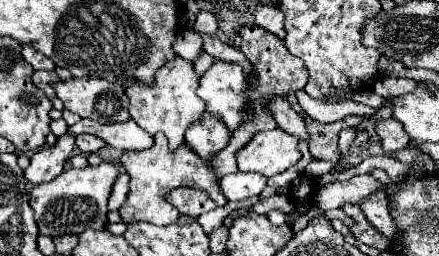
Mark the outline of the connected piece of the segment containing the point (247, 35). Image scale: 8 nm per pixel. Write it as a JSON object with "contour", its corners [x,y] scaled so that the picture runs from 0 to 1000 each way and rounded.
{"contour":[[[565,98],[547,121],[547,145],[551,145],[551,176],[547,176],[547,199],[565,223],[565,238],[579,254],[579,277],[583,277],[583,301],[579,301],[579,324],[565,324],[565,410],[560,410],[560,441],[574,449],[574,473],[560,473],[556,488],[547,488],[547,504],[538,504],[538,520],[524,520],[524,543],[519,543],[519,566],[492,598],[474,645],[478,660],[497,684],[497,691],[510,691],[519,676],[538,676],[542,668],[542,645],[538,645],[538,598],[588,520],[588,512],[610,512],[610,504],[633,504],[620,441],[610,434],[610,402],[620,395],[624,371],[638,371],[642,387],[656,379],[661,355],[679,355],[679,348],[692,348],[697,316],[702,316],[702,277],[692,270],[692,246],[674,223],[665,223],[665,207],[656,207],[656,191],[647,191],[647,168],[642,152],[633,152],[629,137],[592,113],[588,98]]]}

